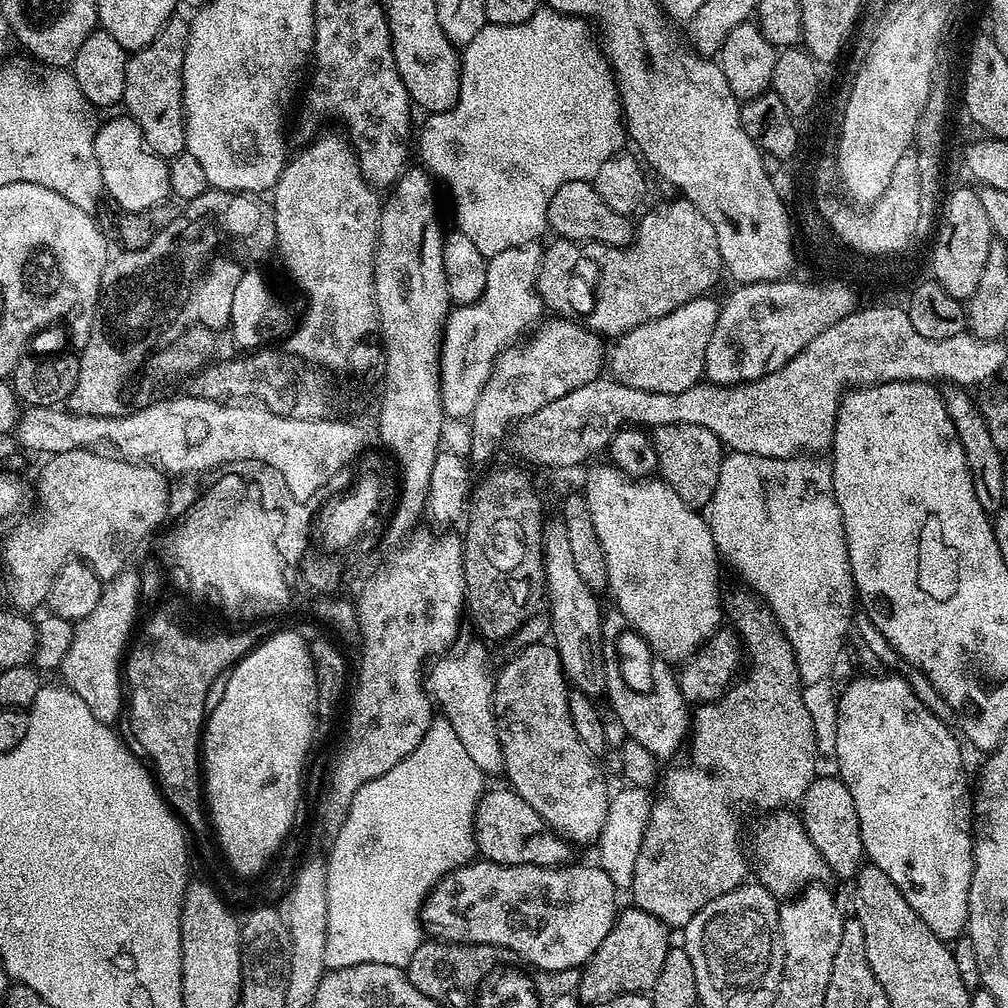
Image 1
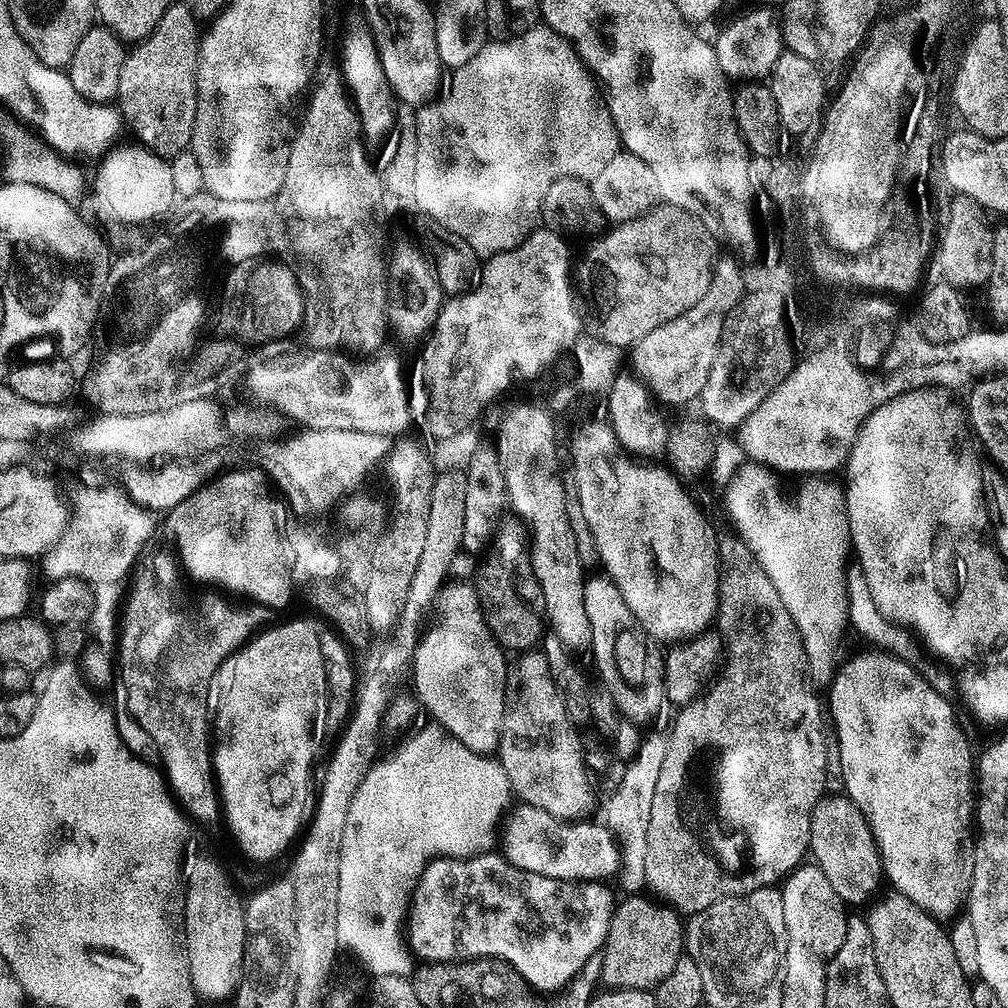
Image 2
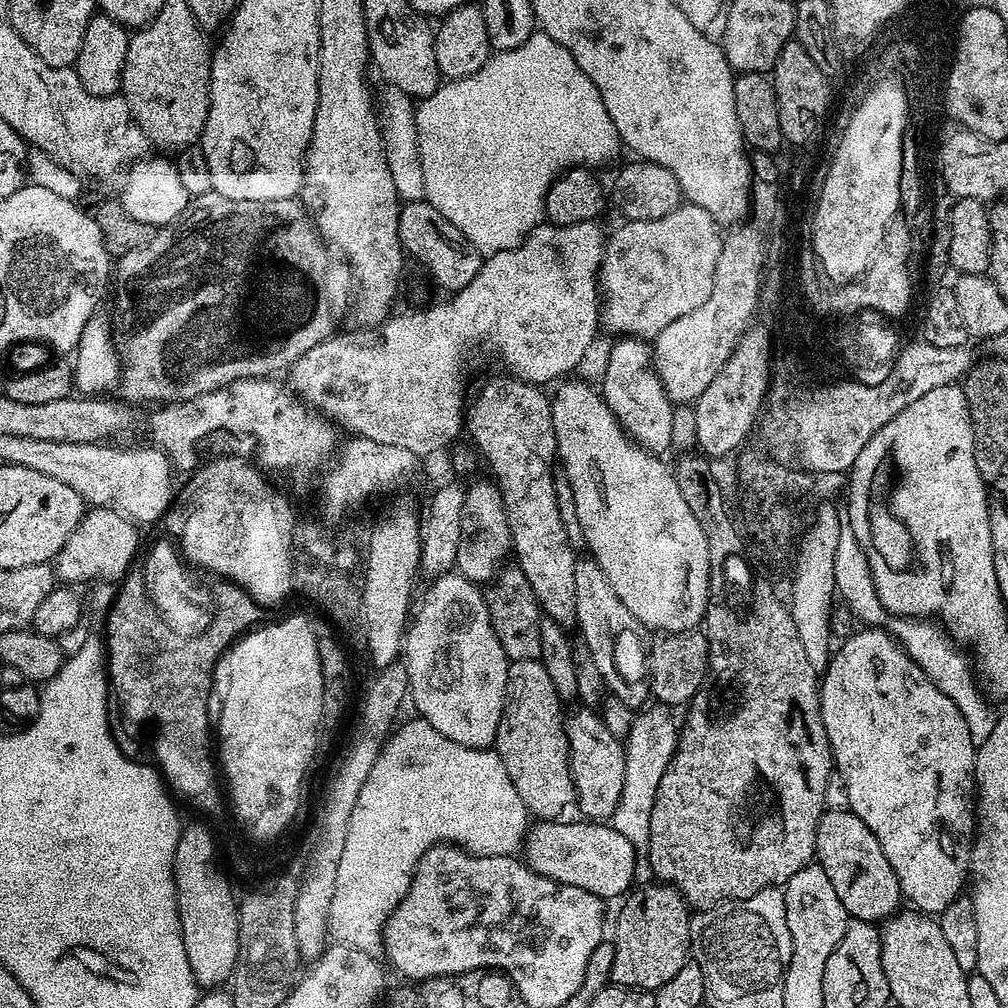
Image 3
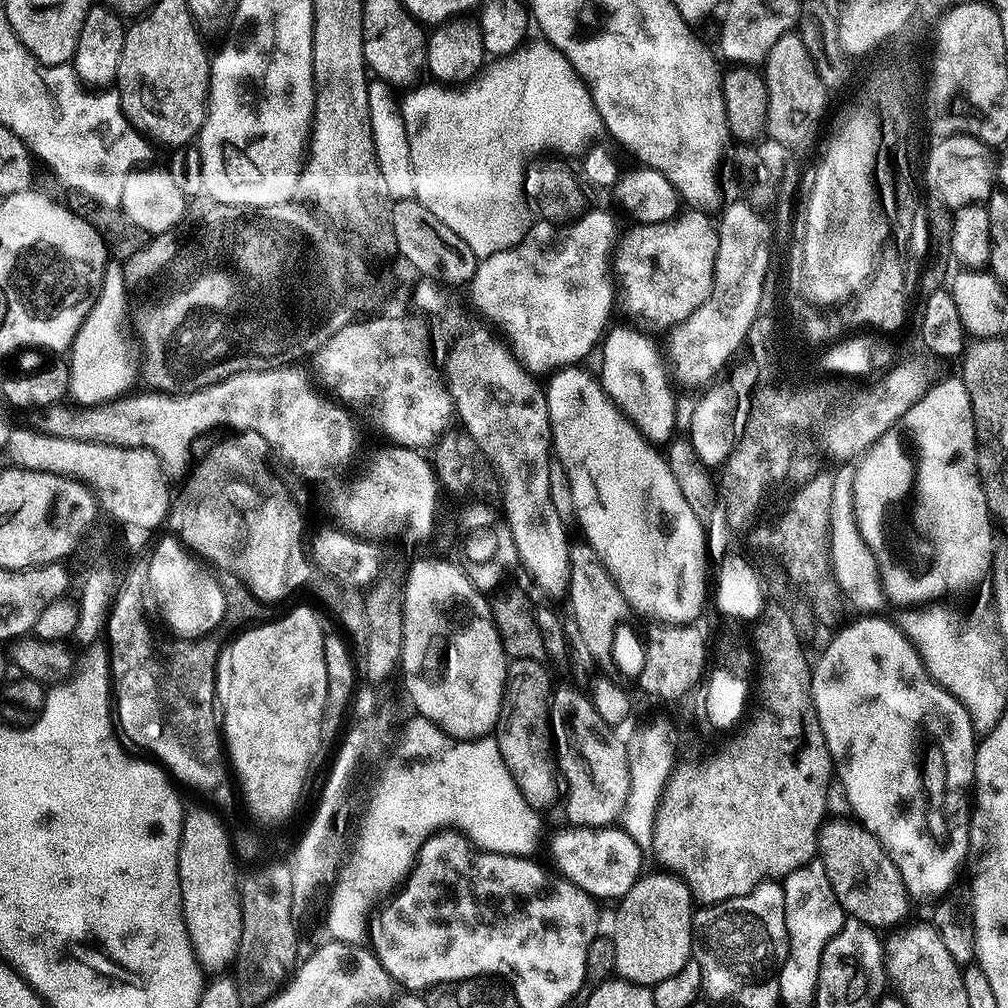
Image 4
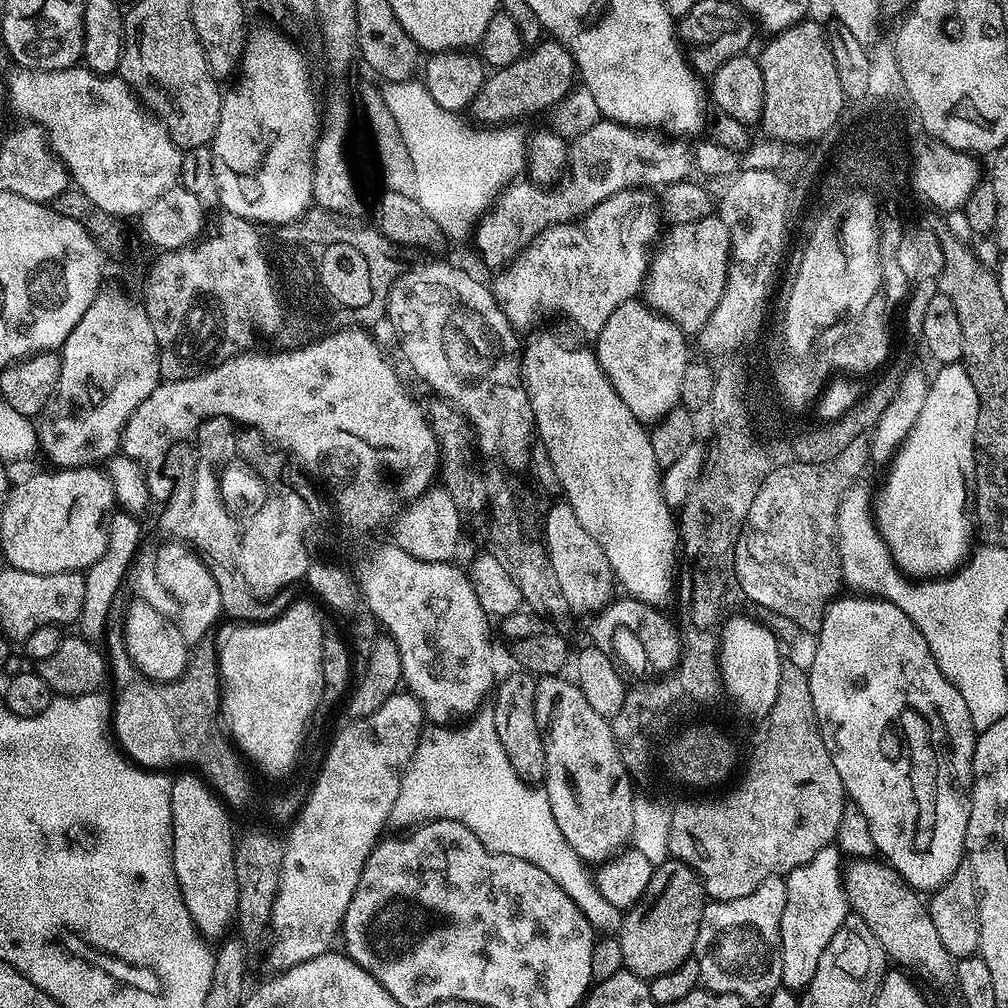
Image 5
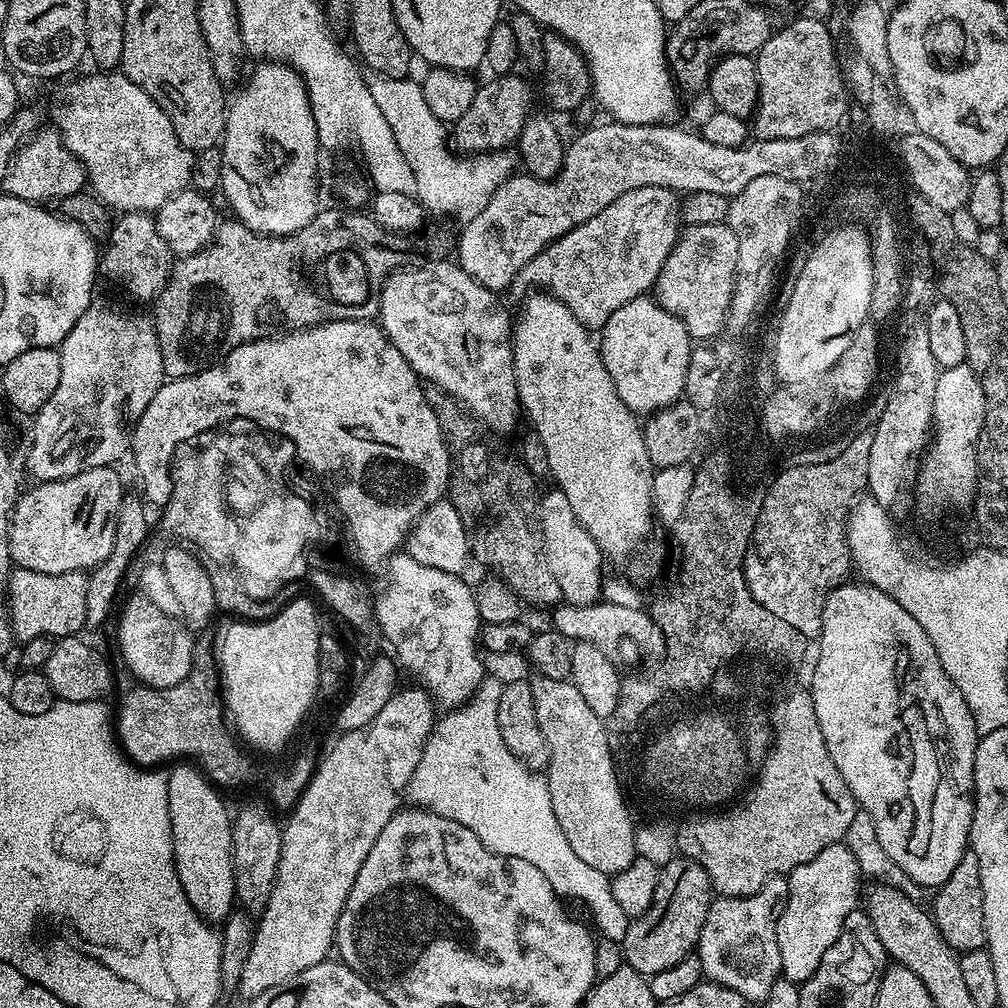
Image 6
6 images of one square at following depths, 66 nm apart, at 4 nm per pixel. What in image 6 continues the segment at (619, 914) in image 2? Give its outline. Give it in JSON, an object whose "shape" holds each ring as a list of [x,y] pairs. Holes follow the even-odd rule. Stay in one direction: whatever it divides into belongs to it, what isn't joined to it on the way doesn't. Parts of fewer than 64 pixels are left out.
{"shape":[[[679,854],[673,855],[670,862],[666,862],[656,873],[656,889],[654,890],[654,898],[652,899],[652,905],[645,910],[641,916],[629,919],[628,929],[624,935],[622,941],[622,951],[624,953],[624,964],[627,967],[638,970],[638,974],[651,978],[654,974],[662,974],[662,970],[670,970],[670,966],[678,966],[678,962],[682,962],[682,958],[693,955],[698,938],[702,934],[702,926],[706,922],[706,914],[710,910],[712,901],[714,899],[714,889],[710,878],[706,874],[706,870],[702,870],[702,866],[698,866],[698,862],[688,859],[686,856],[681,856]]]}

